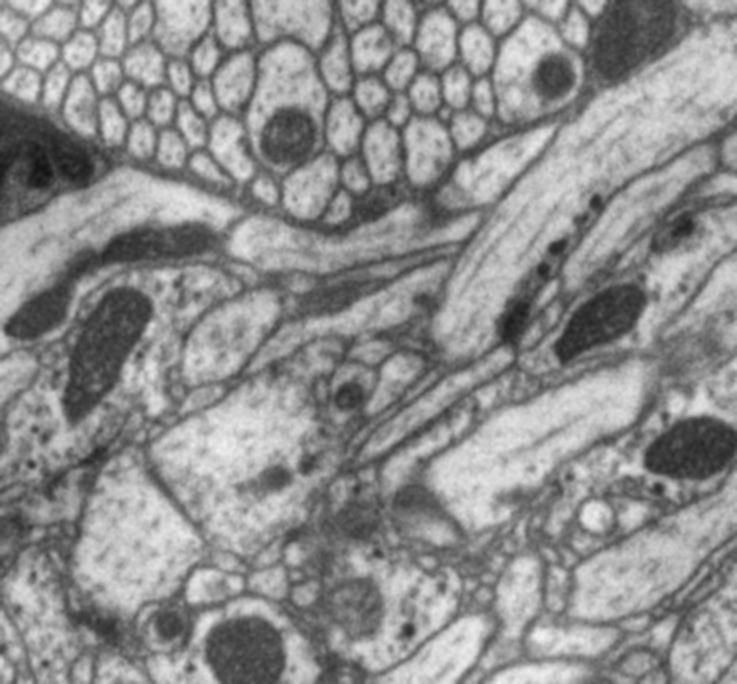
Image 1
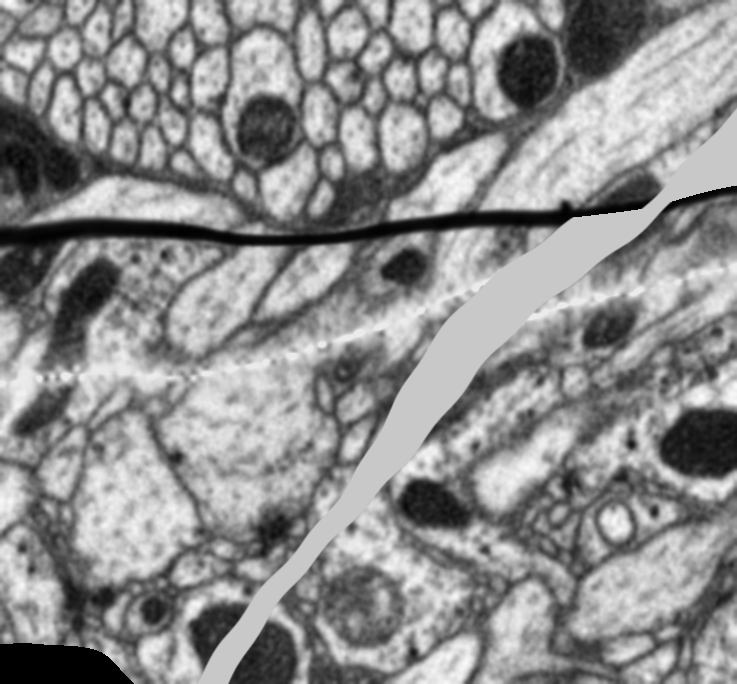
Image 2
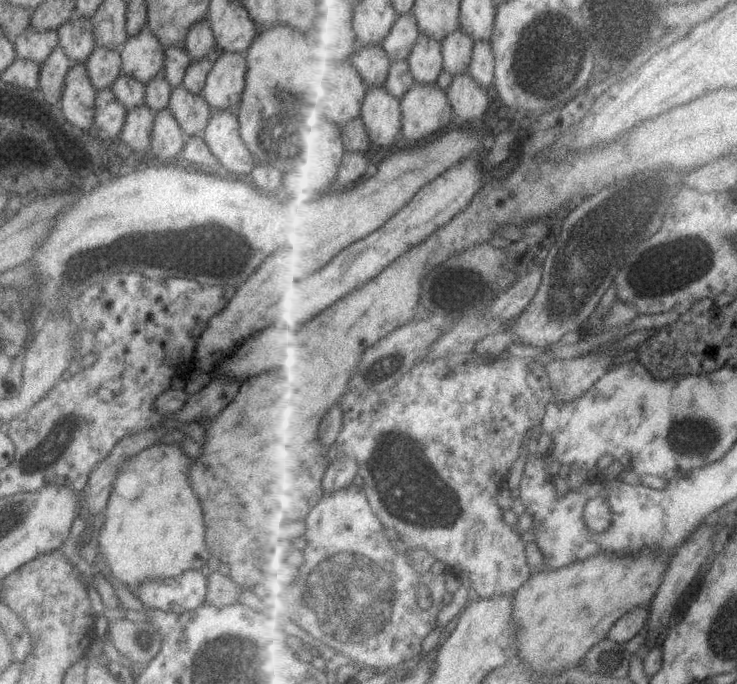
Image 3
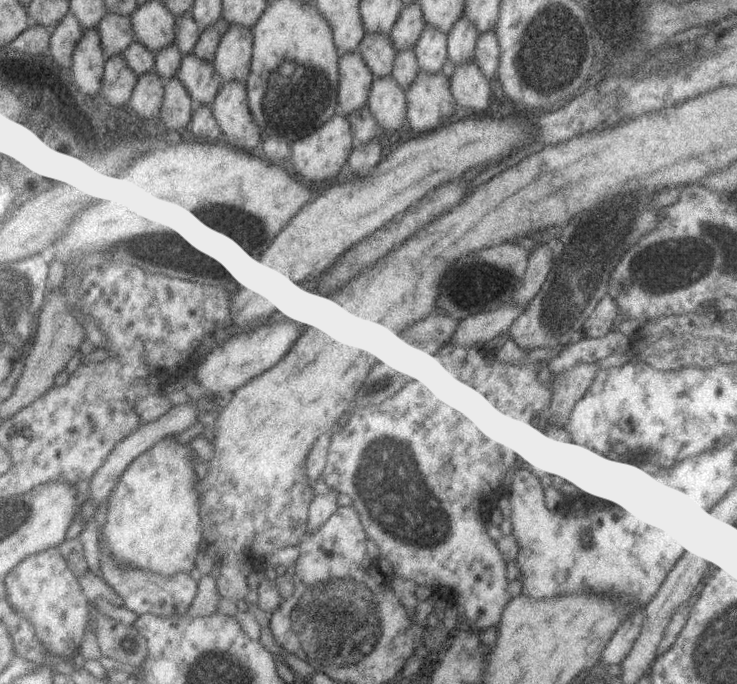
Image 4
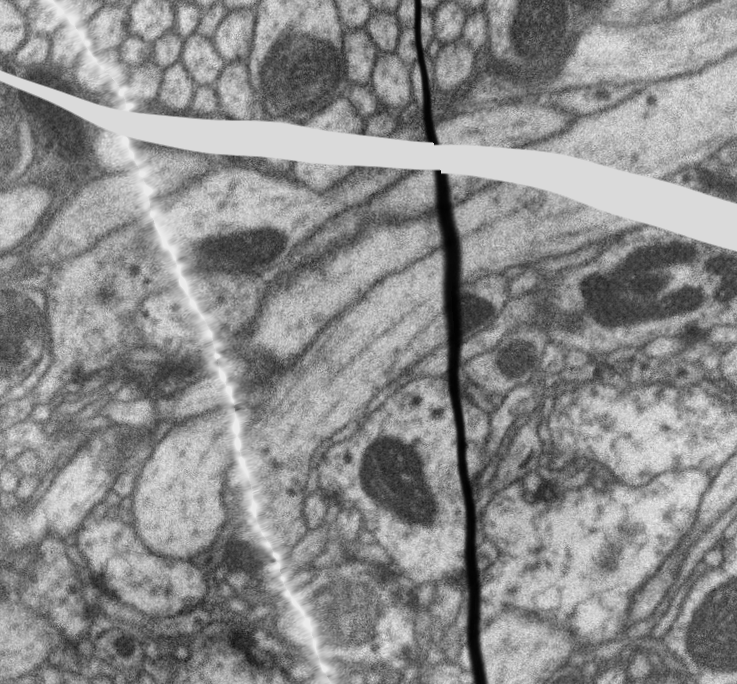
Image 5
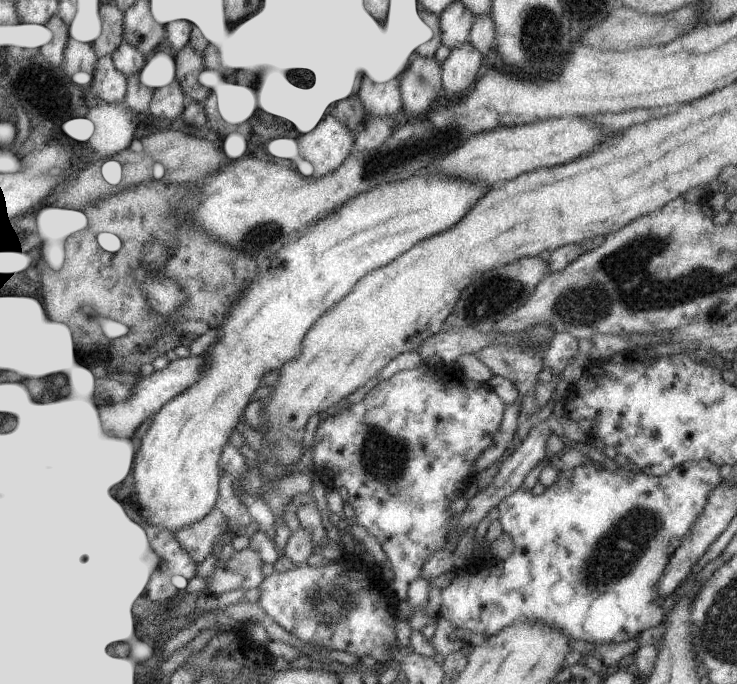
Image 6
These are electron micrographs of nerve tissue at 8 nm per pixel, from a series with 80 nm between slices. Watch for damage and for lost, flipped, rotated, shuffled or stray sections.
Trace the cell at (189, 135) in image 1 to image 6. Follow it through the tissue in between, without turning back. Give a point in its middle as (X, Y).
(189, 69)

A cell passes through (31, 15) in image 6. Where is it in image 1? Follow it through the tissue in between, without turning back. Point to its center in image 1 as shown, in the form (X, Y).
(40, 54)

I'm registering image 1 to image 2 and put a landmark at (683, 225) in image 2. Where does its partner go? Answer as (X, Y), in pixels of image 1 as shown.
(673, 228)

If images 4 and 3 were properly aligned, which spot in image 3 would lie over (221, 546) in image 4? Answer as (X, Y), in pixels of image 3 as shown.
(230, 539)

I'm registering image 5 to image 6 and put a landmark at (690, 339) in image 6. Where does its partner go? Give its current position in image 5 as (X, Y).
(671, 353)

